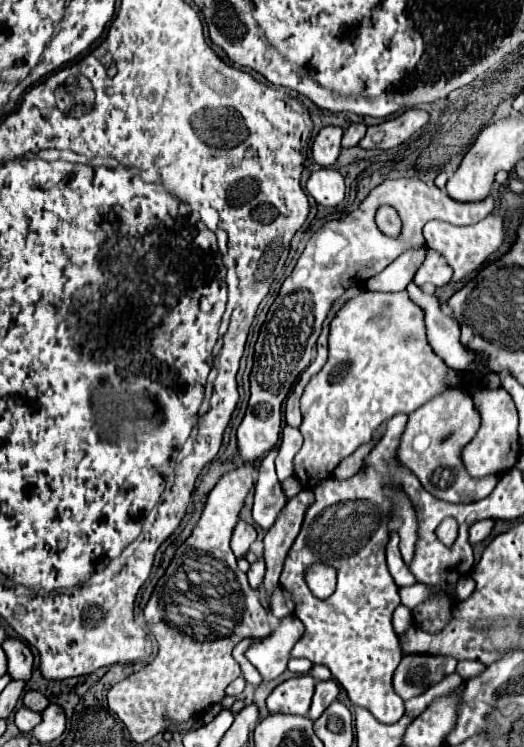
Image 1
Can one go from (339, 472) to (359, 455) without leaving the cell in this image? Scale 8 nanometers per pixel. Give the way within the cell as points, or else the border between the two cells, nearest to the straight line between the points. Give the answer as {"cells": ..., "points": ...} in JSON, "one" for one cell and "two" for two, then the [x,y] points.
{"cells":"one","points":[[351,468]]}

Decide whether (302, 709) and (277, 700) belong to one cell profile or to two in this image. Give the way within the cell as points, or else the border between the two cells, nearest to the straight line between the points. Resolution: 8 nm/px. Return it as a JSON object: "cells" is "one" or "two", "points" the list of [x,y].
{"cells":"one","points":[[290,703]]}

